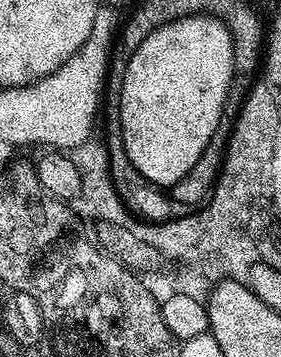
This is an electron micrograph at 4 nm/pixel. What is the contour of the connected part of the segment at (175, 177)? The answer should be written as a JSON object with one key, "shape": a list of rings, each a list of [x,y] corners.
{"shape":[[[186,16],[170,21],[168,24],[155,29],[145,38],[140,46],[131,52],[121,88],[121,128],[122,138],[125,140],[126,154],[129,155],[130,162],[134,162],[134,166],[138,170],[138,174],[142,174],[142,178],[146,178],[152,184],[159,184],[161,188],[168,190],[180,179],[189,176],[191,168],[194,166],[194,162],[198,162],[202,150],[206,150],[210,138],[214,138],[214,130],[218,130],[222,126],[220,115],[224,112],[224,103],[228,100],[228,91],[232,88],[232,80],[234,81],[234,69],[232,66],[232,36],[223,22],[212,16]]]}

